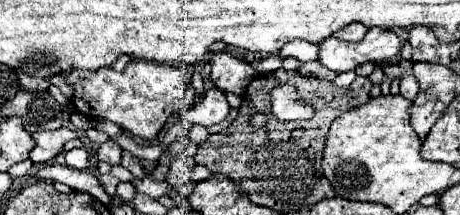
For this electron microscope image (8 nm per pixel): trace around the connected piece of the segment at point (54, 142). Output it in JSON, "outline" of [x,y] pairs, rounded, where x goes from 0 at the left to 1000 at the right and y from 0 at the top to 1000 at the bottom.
{"outline":[[[130,591],[126,609],[87,609],[87,619],[74,619],[78,684],[70,693],[65,740],[74,758],[100,758],[100,749],[117,740],[135,702],[143,656],[165,647],[165,637],[170,637],[170,619],[143,591]]]}

